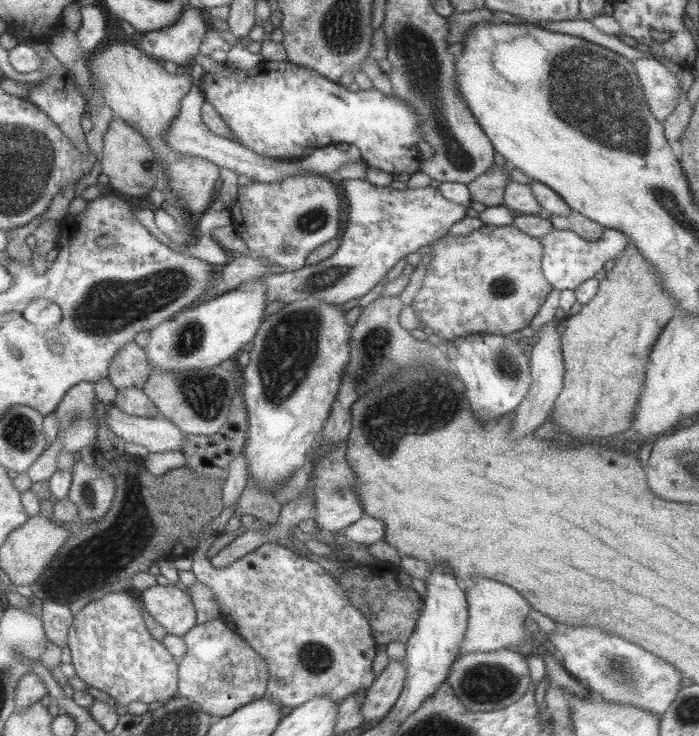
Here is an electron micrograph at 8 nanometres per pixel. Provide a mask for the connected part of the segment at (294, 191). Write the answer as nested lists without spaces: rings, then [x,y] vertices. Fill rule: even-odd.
[[[295,174],[272,184],[253,182],[248,186],[238,186],[236,204],[230,211],[238,236],[246,243],[251,253],[280,264],[286,271],[299,271],[307,265],[306,259],[310,252],[341,232],[338,222],[342,204],[344,197],[337,179],[331,179],[324,174]]]

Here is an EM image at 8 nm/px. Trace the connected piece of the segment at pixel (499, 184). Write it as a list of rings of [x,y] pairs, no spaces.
[[[492,165],[484,174],[467,184],[471,200],[487,207],[502,205],[505,186],[510,179],[510,169]]]

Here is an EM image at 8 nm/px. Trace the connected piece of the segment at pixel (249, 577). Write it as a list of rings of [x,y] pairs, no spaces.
[[[203,540],[198,546],[197,551],[193,555],[193,565],[191,571],[196,575],[199,581],[202,581],[207,587],[210,587],[219,600],[221,611],[224,614],[224,621],[234,622],[240,636],[267,662],[269,668],[269,682],[267,685],[267,691],[264,697],[271,700],[273,703],[278,703],[280,706],[292,706],[292,708],[299,707],[301,704],[308,702],[314,697],[326,697],[332,699],[334,702],[340,702],[344,700],[348,695],[360,689],[366,689],[372,684],[376,677],[372,671],[372,660],[376,656],[377,642],[373,635],[369,620],[367,616],[357,609],[352,601],[347,597],[345,590],[341,587],[340,583],[328,573],[324,567],[320,566],[317,562],[310,561],[306,557],[300,557],[295,554],[291,549],[291,545],[286,542],[268,542],[257,547],[252,552],[246,554],[246,556],[240,557],[240,560],[225,566],[224,568],[216,568],[211,566],[209,562],[210,558],[206,557],[206,552],[213,545],[213,540]]]

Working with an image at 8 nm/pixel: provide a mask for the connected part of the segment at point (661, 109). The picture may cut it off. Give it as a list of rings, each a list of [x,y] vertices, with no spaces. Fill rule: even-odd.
[[[644,57],[632,63],[652,114],[663,123],[674,112],[683,95],[680,81],[655,57]]]

